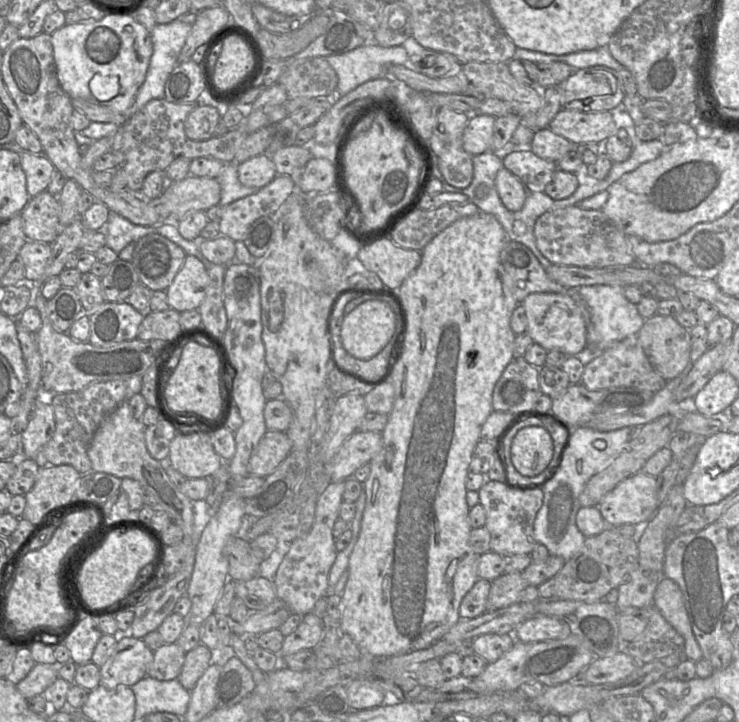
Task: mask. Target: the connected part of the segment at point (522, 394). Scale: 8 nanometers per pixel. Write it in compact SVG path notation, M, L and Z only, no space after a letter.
M514 357L506 366L497 381L492 397L492 406L495 411L514 413L534 407L538 397L543 394L539 386L539 368L530 365L524 357Z

